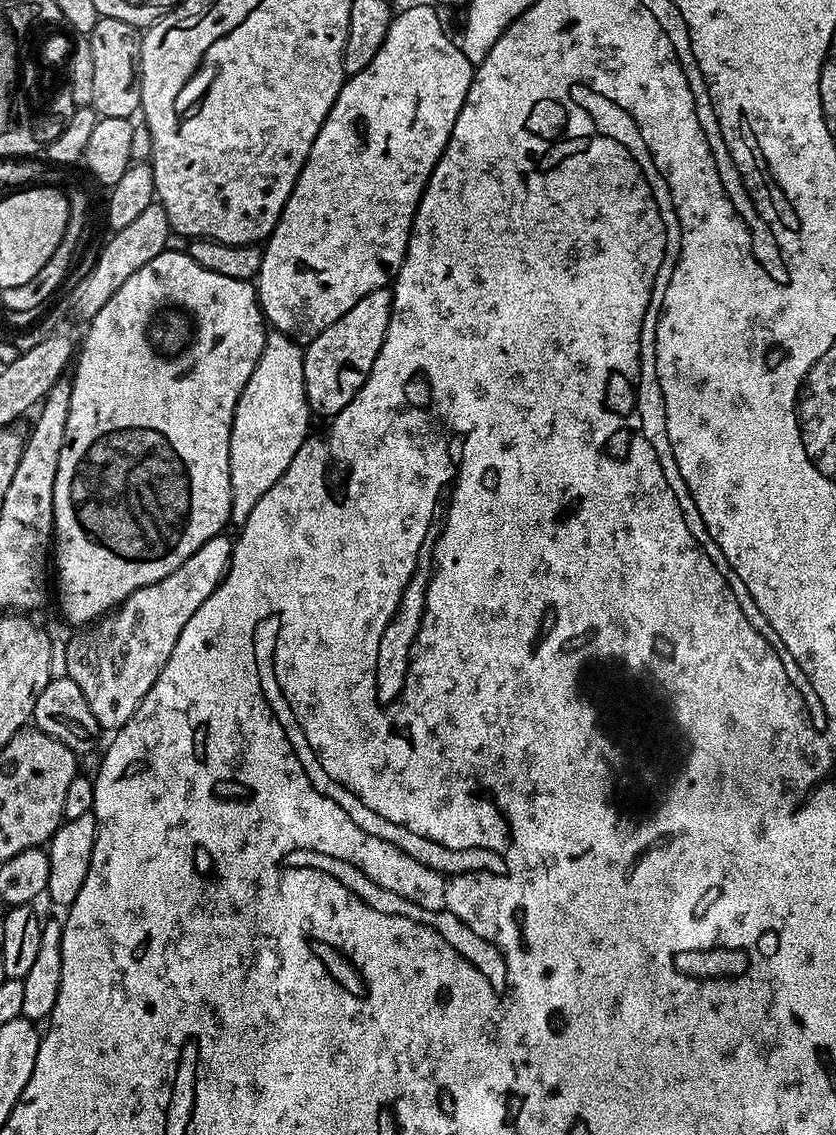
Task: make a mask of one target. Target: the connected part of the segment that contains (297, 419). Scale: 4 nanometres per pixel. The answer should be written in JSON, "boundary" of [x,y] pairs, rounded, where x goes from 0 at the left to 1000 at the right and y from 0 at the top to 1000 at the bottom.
{"boundary":[[[322,292],[316,307],[289,344],[278,366],[275,382],[276,461],[291,463],[299,449],[342,418],[352,400],[371,383],[371,360],[364,343],[364,307],[341,293]]]}

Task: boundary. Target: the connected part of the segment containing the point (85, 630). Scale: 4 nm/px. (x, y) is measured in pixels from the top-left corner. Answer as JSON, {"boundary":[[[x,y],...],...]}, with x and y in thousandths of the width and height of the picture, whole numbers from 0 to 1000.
{"boundary":[[[264,470],[251,474],[208,506],[199,506],[189,513],[179,516],[170,516],[170,520],[160,520],[133,541],[114,547],[109,552],[100,552],[96,557],[77,571],[77,589],[75,591],[89,601],[93,601],[93,608],[103,614],[103,619],[108,621],[108,626],[112,633],[117,633],[121,642],[138,643],[150,638],[165,626],[170,615],[189,601],[189,594],[194,594],[194,587],[203,583],[203,576],[208,576],[208,566],[213,566],[213,559],[218,559],[218,552],[232,544],[232,537],[256,523],[256,520],[268,510],[268,506],[278,496],[278,484],[280,482],[276,475],[272,476],[272,471]]]}

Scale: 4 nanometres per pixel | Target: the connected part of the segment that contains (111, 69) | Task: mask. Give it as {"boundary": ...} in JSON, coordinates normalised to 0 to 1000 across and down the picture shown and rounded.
{"boundary":[[[120,15],[112,26],[104,29],[108,48],[112,50],[112,86],[108,94],[116,103],[157,104],[167,99],[167,37],[170,28],[156,19]]]}

